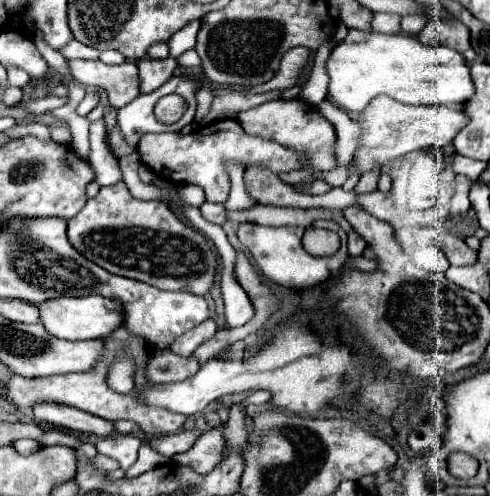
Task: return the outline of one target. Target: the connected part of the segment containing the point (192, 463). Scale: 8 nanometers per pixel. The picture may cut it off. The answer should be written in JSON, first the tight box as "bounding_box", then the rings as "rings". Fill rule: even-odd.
{"bounding_box":[173,429,225,473],"rings":[[[209,429],[195,441],[195,445],[189,451],[175,455],[173,461],[181,465],[189,465],[197,473],[207,473],[207,461],[221,461],[223,449],[225,449],[225,443],[223,443],[221,431]]]}

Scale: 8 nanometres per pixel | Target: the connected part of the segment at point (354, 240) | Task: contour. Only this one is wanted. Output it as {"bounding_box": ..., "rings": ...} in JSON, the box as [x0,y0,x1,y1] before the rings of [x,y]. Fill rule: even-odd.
{"bounding_box":[349,231,367,257],"rings":[[[351,231],[349,233],[349,255],[351,257],[359,257],[365,247],[367,247],[367,243],[363,245],[363,237],[357,231]]]}

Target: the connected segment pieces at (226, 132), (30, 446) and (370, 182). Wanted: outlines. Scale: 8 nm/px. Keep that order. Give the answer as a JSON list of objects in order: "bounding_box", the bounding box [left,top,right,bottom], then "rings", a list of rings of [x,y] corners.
[{"bounding_box":[137,119,301,203],"rings":[[[221,119],[215,121],[211,125],[199,127],[189,135],[181,135],[181,133],[147,133],[141,137],[139,145],[137,145],[139,157],[141,161],[153,169],[159,177],[169,179],[171,183],[193,183],[203,187],[205,191],[205,199],[209,203],[225,203],[231,191],[231,181],[229,175],[223,167],[223,163],[227,159],[239,161],[245,167],[249,165],[265,165],[271,171],[279,173],[279,171],[293,171],[301,167],[299,161],[299,153],[275,143],[275,141],[267,141],[255,135],[249,135],[241,129],[241,125],[233,119]]]},{"bounding_box":[13,439,41,455],"rings":[[[17,439],[17,441],[13,441],[13,445],[15,445],[15,451],[21,455],[31,455],[41,449],[39,443],[35,443],[33,439]]]},{"bounding_box":[355,169,381,193],"rings":[[[375,169],[375,171],[371,171],[371,173],[365,173],[365,175],[359,179],[355,191],[357,191],[357,193],[369,193],[369,191],[375,191],[375,189],[377,189],[379,173],[381,173],[379,169]]]}]

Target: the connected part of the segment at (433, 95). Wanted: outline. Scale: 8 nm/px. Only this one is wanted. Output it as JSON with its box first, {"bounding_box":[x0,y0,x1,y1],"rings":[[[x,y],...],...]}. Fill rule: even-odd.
{"bounding_box":[325,29,473,115],"rings":[[[349,29],[345,41],[333,47],[325,67],[327,67],[327,75],[331,77],[329,101],[333,101],[339,109],[347,111],[349,115],[361,113],[367,107],[367,103],[377,95],[387,95],[405,105],[459,105],[467,101],[467,97],[471,97],[473,93],[469,69],[465,65],[465,59],[457,51],[441,45],[427,47],[419,43],[417,37],[405,33],[383,35],[377,31]]]}

